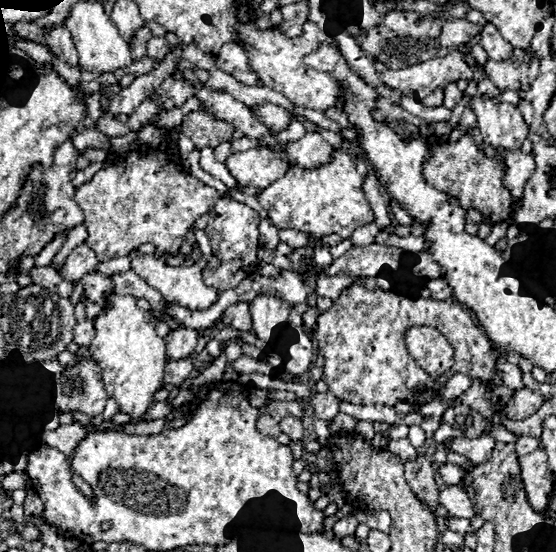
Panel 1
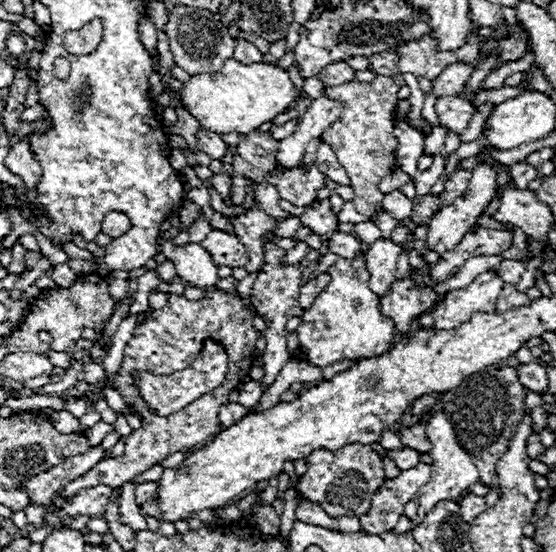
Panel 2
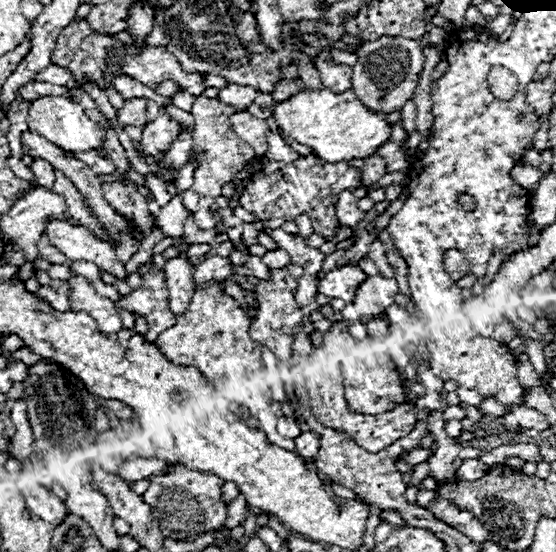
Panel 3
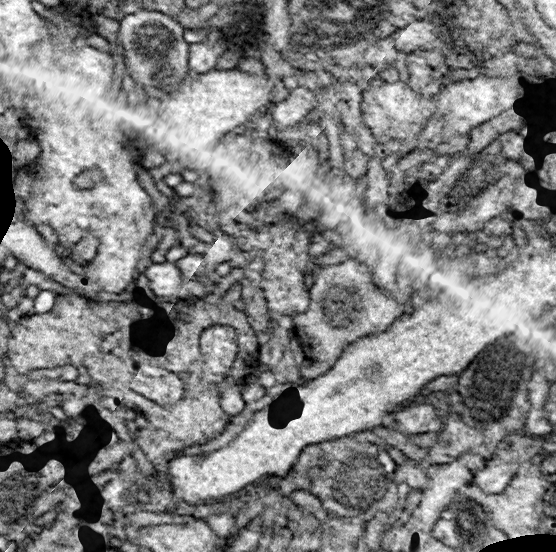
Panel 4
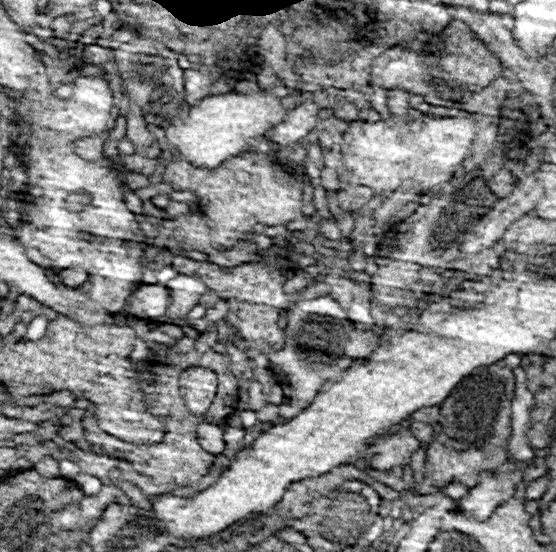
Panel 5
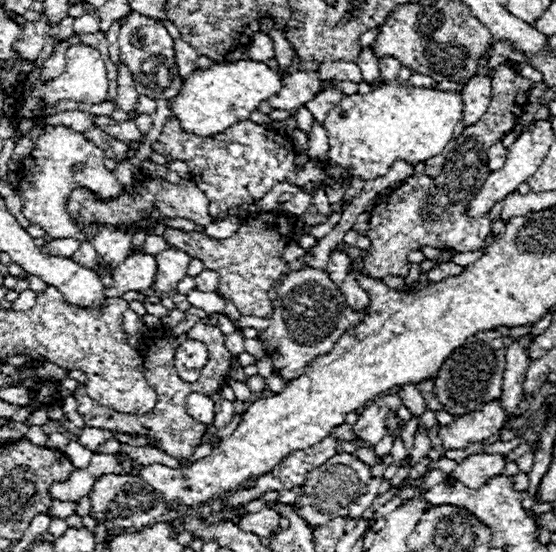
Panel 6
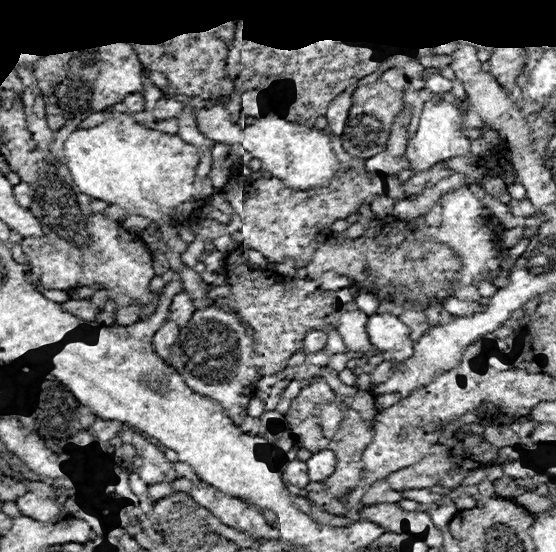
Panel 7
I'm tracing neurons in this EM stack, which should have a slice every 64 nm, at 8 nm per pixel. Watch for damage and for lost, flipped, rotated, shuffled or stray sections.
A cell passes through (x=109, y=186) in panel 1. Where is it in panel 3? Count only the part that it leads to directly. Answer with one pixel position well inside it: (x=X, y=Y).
(x=224, y=153)

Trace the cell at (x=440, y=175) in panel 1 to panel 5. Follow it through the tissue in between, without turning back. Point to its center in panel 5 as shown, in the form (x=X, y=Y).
(x=335, y=522)

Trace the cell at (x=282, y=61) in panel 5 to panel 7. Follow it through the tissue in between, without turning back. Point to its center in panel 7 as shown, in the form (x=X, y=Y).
(x=233, y=105)

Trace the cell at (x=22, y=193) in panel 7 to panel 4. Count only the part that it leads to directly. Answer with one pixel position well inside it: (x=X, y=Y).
(x=516, y=144)

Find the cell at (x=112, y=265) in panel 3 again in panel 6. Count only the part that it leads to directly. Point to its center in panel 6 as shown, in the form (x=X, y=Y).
(x=527, y=154)

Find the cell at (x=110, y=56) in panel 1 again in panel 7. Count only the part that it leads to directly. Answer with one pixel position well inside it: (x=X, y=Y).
(x=151, y=175)

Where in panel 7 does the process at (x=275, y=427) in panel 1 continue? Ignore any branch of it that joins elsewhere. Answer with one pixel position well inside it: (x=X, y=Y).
(x=466, y=309)

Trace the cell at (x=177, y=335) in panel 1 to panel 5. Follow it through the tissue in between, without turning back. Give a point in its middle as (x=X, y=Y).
(x=138, y=163)

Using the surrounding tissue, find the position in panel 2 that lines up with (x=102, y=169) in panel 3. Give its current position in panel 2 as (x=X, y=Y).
(x=473, y=164)

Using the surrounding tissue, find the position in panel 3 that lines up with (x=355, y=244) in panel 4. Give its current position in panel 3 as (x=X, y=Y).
(x=208, y=277)

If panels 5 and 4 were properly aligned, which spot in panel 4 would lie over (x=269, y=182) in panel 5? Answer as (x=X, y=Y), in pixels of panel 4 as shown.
(x=267, y=162)

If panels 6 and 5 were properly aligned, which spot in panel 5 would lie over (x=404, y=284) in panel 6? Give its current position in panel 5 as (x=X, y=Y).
(x=413, y=312)

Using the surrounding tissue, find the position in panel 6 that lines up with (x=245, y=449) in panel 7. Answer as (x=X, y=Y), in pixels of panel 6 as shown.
(x=275, y=411)

